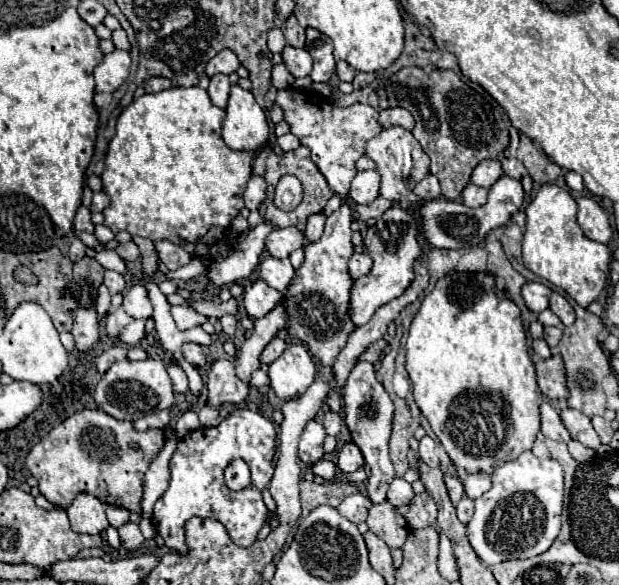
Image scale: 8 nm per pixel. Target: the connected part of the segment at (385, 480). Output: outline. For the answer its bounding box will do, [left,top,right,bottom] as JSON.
[343,361,395,504]

